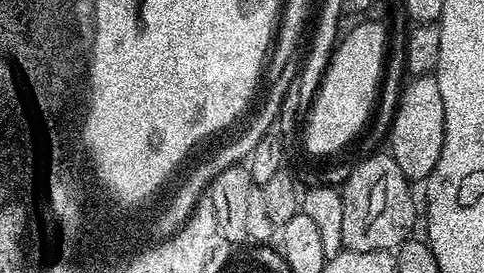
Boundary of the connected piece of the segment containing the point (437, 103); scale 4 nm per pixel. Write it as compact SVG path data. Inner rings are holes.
M437 75L415 76L403 87L398 97L398 109L390 127L388 154L400 166L400 170L411 182L425 182L432 174L436 162L440 162L440 150L444 146L444 98L440 98L440 86Z

